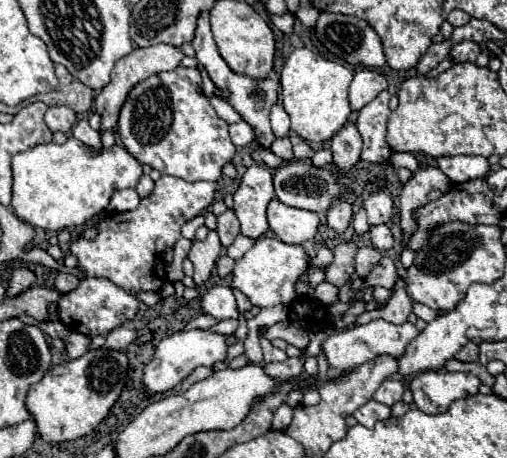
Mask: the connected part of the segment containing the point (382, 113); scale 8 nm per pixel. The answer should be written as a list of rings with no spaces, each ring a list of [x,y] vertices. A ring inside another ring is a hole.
[[[381,91],[371,103],[367,103],[357,117],[357,129],[363,137],[361,159],[367,163],[383,163],[391,151],[385,143],[387,119],[389,119],[389,91]]]

